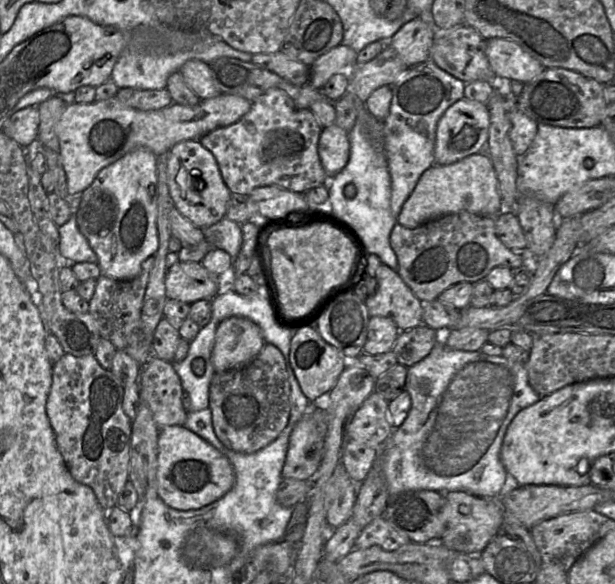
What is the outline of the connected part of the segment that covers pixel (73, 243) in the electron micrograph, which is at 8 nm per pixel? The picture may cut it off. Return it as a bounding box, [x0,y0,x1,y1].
[58,194,98,263]

